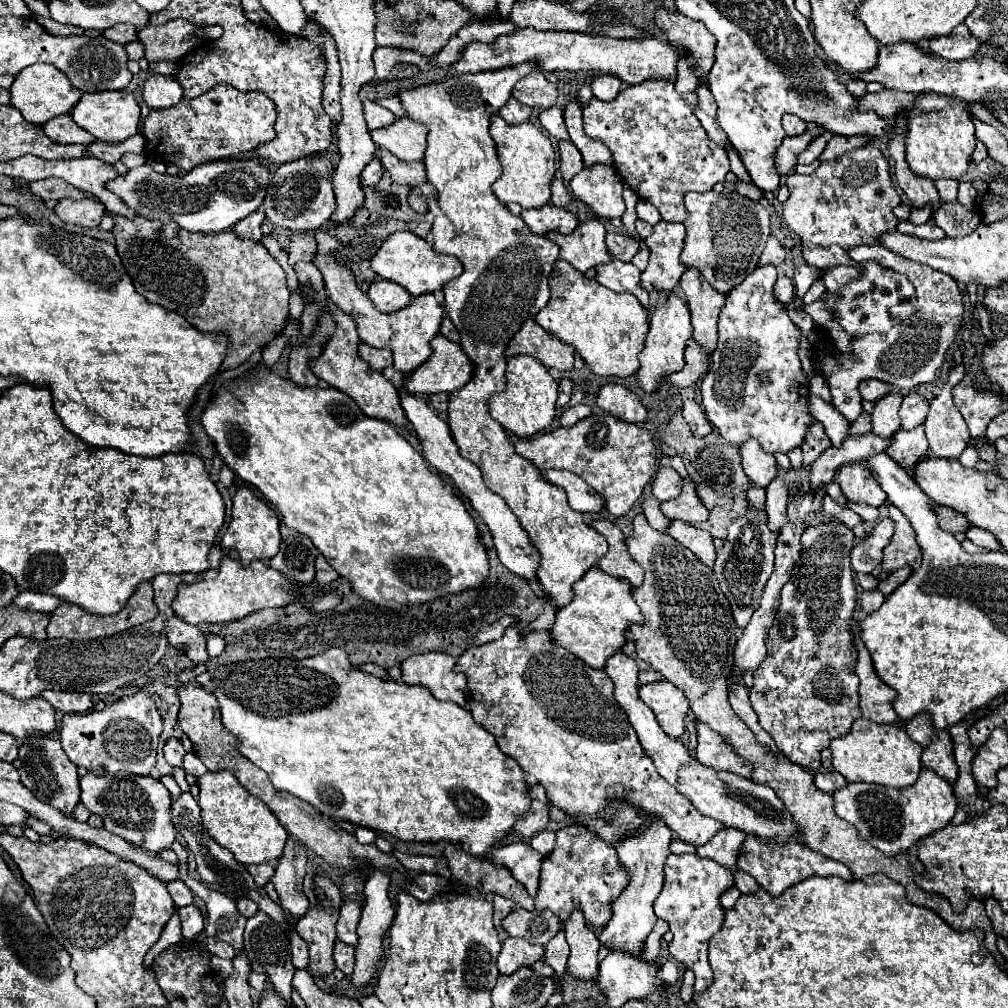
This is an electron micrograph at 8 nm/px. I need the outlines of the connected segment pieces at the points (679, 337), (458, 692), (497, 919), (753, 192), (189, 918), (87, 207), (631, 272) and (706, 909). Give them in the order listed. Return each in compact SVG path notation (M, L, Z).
M675 292L665 294L657 302L655 312L649 318L649 332L647 332L647 338L645 338L645 348L639 354L641 368L637 372L637 380L639 380L639 386L645 392L653 392L667 374L683 368L683 364L685 364L683 362L683 350L685 350L691 334L693 334L693 326L691 326L691 316L689 316L687 304Z
M429 652L409 656L399 664L401 680L405 684L419 684L431 690L437 700L451 700L459 706L465 704L467 676L455 672L455 658L443 652Z
M493 896L493 906L495 906L495 910L493 910L493 924L495 924L495 930L497 930L499 938L503 940L507 936L507 932L501 928L501 920L511 912L511 908L515 904L511 900L503 898L503 896Z
M735 182L735 192L751 200L759 200L763 196L763 192L755 184L747 184L747 182Z
M195 904L179 908L179 916L181 916L181 928L183 928L183 936L187 940L195 940L197 934L203 932L205 924L203 924L203 916L199 912L199 908Z
M63 198L55 206L55 214L59 220L83 226L83 228L97 228L105 214L105 206L97 200L73 200L73 198Z
M613 258L613 262L597 268L595 280L599 280L599 284L607 286L609 290L617 290L617 292L627 290L629 294L637 296L643 308L649 308L649 294L645 288L641 288L639 276L641 276L641 270L637 270L635 264Z
M671 854L665 862L663 890L653 908L655 914L663 918L673 932L673 940L669 942L671 956L695 972L695 994L705 992L713 984L713 972L707 962L707 944L711 936L717 934L717 930L723 926L725 910L719 898L733 884L733 872L729 868L721 868L721 864L711 858L699 858L697 854Z

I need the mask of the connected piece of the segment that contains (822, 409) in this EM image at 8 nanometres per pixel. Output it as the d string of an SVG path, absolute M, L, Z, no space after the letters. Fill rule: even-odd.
M811 396L809 398L809 410L811 410L811 416L815 416L823 424L829 440L835 446L839 446L849 436L849 422L847 422L847 418L843 418L839 412L835 412L833 406L823 402L821 398Z

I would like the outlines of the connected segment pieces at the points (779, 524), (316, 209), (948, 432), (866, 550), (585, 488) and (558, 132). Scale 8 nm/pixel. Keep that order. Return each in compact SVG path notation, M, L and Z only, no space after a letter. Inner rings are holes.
M775 478L767 488L767 516L769 516L769 530L771 532L781 532L781 528L787 524L787 496L789 496L789 488L783 480Z
M311 156L281 164L271 174L271 184L267 186L267 196L263 202L267 220L279 228L289 228L293 232L313 232L325 226L331 214L337 210L337 198L333 192L331 176L333 166L323 156Z
M959 362L951 370L949 380L943 386L941 394L931 402L929 416L923 424L925 430L929 430L929 450L936 457L958 459L971 440L967 424L951 398L951 390L955 382L961 380L963 374L965 374L965 368L963 368L963 362Z
M883 518L873 532L863 538L853 550L853 560L851 566L855 572L865 572L871 574L879 562L881 562L881 550L889 544L889 538L893 536L893 520L891 518Z
M543 472L543 476L555 484L565 488L567 498L569 498L569 506L581 514L595 514L595 512L603 512L605 510L605 498L601 500L599 492L595 492L585 480L581 480L579 476L573 476L571 472Z
M551 106L547 110L543 110L539 114L539 122L541 126L557 140L569 140L567 136L567 128L565 128L565 122L563 122L563 110L557 108L557 106Z

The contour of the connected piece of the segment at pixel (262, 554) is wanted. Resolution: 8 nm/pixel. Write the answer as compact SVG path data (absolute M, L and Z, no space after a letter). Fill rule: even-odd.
M239 488L233 496L233 514L231 524L227 526L221 546L235 548L241 556L241 564L249 566L253 560L269 560L279 552L281 534L279 534L279 518L273 508L269 508L261 498L257 498L249 488Z

